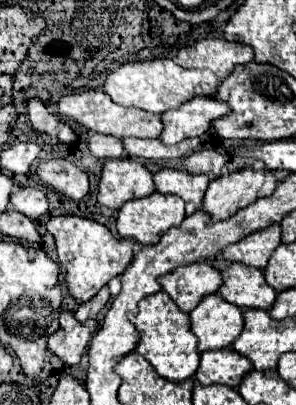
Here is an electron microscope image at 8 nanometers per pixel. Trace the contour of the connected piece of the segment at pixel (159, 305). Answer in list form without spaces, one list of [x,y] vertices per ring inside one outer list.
[[[156,292],[138,302],[138,316],[134,318],[134,326],[140,332],[136,352],[144,356],[162,378],[170,382],[182,382],[188,376],[194,376],[200,362],[200,352],[196,348],[198,340],[190,332],[188,314],[184,314],[166,292]]]

